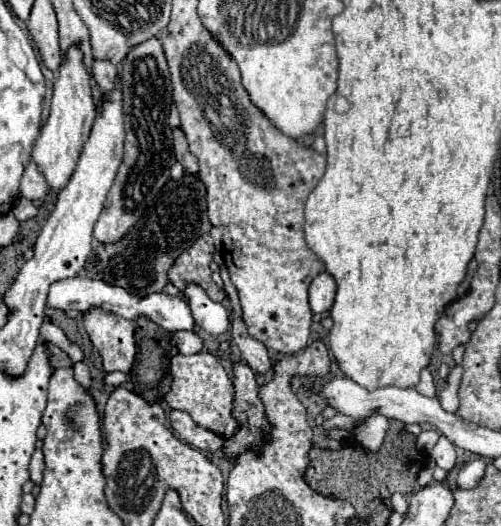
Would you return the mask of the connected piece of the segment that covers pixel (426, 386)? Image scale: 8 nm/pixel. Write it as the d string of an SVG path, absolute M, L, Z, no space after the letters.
M425 369L423 373L421 373L421 381L419 381L419 385L415 387L421 395L427 395L427 397L433 397L435 395L435 385L433 385L433 377L431 377L431 373L429 373L429 369Z

